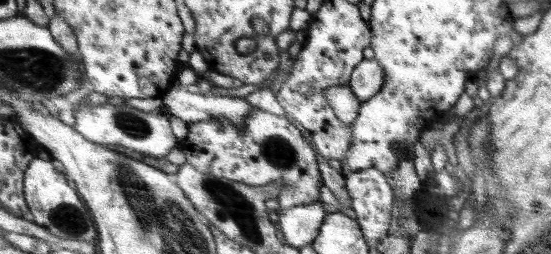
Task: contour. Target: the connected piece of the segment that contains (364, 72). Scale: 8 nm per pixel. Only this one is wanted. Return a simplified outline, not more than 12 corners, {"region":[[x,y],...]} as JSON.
{"region":[[374,58],[353,69],[348,85],[362,103],[382,89],[384,70]]}

